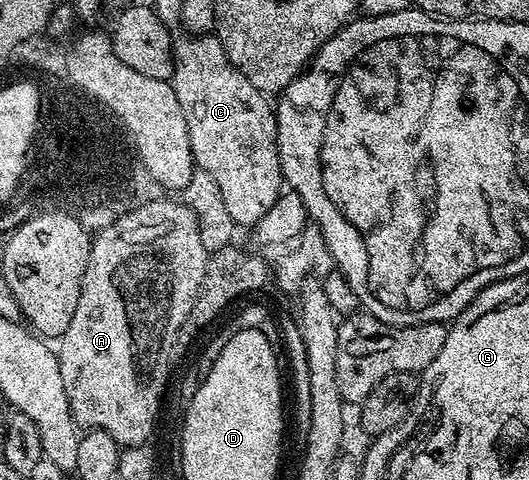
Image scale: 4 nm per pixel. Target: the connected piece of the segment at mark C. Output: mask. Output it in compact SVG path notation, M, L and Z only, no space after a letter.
M183 35L187 36L173 44L175 70L169 83L181 102L185 126L189 126L191 153L198 171L206 172L217 184L229 218L239 226L254 226L285 188L272 101L232 66L218 36Z

